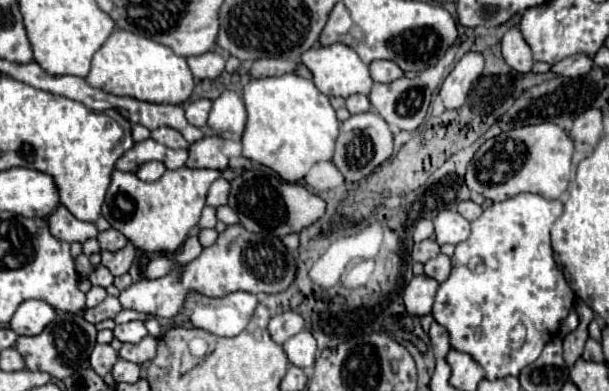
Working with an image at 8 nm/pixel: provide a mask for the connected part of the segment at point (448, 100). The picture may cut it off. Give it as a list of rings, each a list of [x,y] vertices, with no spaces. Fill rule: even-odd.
[[[467,52],[457,62],[457,66],[447,76],[447,80],[443,82],[441,92],[439,92],[445,108],[453,110],[453,108],[459,108],[465,102],[469,88],[473,86],[473,82],[483,72],[483,66],[485,66],[485,58],[483,58],[481,52]]]

